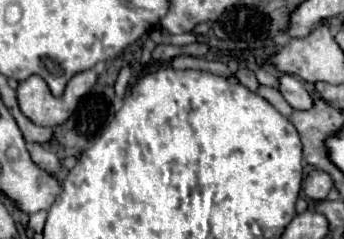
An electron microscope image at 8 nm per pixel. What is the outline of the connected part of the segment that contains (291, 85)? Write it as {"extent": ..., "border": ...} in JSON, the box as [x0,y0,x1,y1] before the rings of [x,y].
{"extent":[279,74,313,110],"border":[[[283,74],[279,78],[279,92],[295,110],[309,110],[309,106],[313,106],[313,98],[305,90],[305,86],[289,74]]]}

